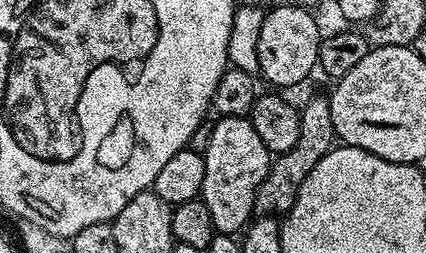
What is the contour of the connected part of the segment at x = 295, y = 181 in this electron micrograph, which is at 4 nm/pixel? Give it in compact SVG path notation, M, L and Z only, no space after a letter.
M328 96L313 97L299 109L301 118L299 119L299 139L295 142L295 147L286 153L278 153L272 158L267 175L257 192L257 198L253 204L254 210L261 215L284 215L295 203L299 195L299 187L303 187L303 179L311 175L315 163L323 159L330 149L335 145L335 134L331 123L331 107Z

